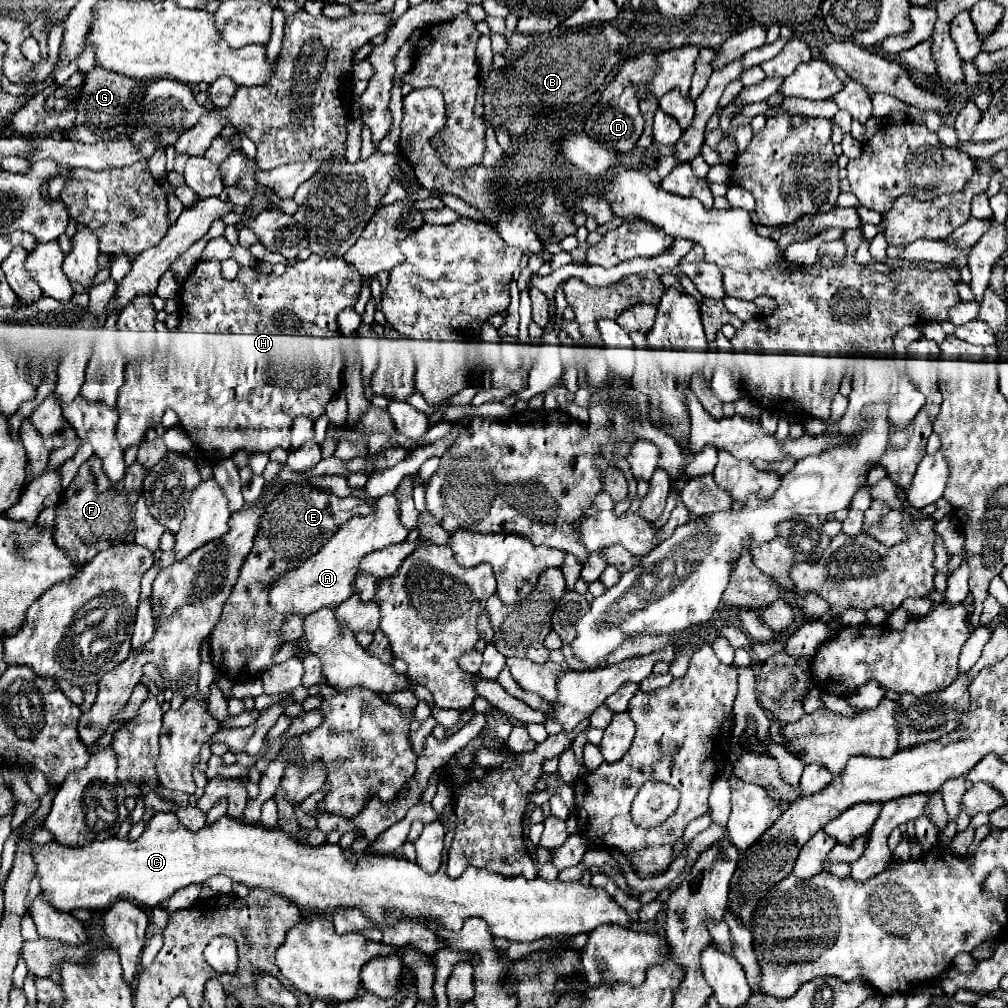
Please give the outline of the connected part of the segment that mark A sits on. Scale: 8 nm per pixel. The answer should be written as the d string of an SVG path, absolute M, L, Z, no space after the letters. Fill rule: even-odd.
M386 494L376 500L376 508L370 516L354 516L340 526L340 530L302 566L286 572L282 578L272 582L268 590L268 604L276 614L298 614L308 616L320 608L336 608L340 602L352 596L352 582L356 578L360 560L372 550L380 550L390 544L404 542L408 530L400 524L398 500L394 494Z

